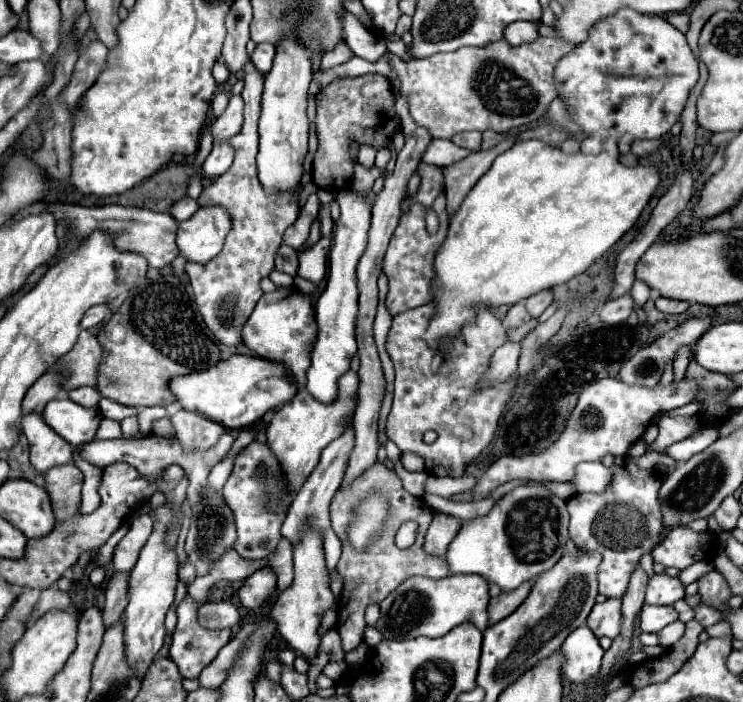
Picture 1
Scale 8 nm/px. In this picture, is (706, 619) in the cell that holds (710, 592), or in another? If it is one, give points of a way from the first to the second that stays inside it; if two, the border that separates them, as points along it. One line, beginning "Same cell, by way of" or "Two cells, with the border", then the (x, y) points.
Two cells, with the border (699, 601), (704, 602), (706, 605), (711, 605), (712, 607), (715, 607), (717, 610), (719, 610)

